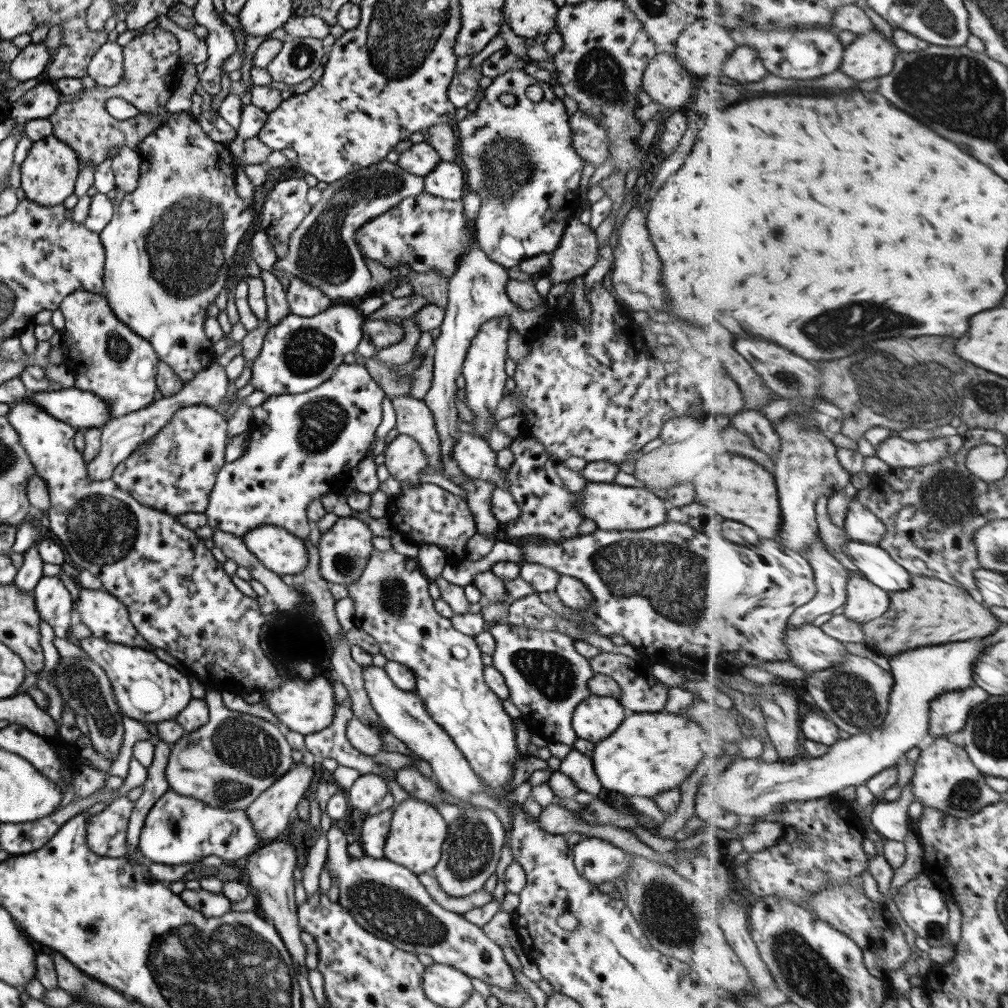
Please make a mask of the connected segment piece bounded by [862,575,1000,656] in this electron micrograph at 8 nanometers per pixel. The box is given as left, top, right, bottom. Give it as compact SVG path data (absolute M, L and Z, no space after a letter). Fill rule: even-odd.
M912 575L912 582L911 590L890 594L891 610L878 619L862 624L863 632L867 636L865 644L882 655L895 656L919 646L965 642L971 638L983 639L999 629L1000 622L991 610L982 602L973 600L967 590L925 575ZM899 628L907 632L895 634Z

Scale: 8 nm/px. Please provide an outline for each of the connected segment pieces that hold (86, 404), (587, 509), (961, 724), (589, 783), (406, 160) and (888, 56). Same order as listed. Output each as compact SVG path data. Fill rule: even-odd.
M75 386L57 391L31 392L25 394L25 397L46 414L74 427L75 430L100 428L112 419L107 402L102 402L99 395Z
M586 481L581 496L571 495L571 505L581 515L581 520L589 518L597 529L604 531L636 531L657 526L666 520L668 505L647 489L620 486L616 483L591 483Z
M977 684L939 696L930 704L929 740L956 732L961 734L974 708L989 698L987 689Z
M574 748L559 761L558 771L571 778L579 791L598 797L602 787L600 786L589 758L581 755Z
M424 140L418 143L412 143L411 147L403 150L397 159L399 168L413 176L424 177L435 165L439 163L440 158L436 150L433 150Z
M878 30L867 32L845 48L845 59L840 72L855 79L857 82L867 82L873 78L888 76L895 66L895 55L899 48Z

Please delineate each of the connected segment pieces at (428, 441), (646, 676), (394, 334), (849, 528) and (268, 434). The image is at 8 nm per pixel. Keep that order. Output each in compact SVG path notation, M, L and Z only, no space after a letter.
M407 395L396 397L391 401L391 406L395 411L394 428L398 434L413 438L423 450L427 466L433 468L437 474L443 475L443 467L439 461L439 439L429 408L422 400L409 398Z
M601 652L587 659L589 668L594 673L601 673L611 677L619 686L619 704L633 713L660 712L665 707L670 693L670 688L655 679L651 674L650 667L640 664L639 659L628 657L613 652Z
M363 318L360 324L361 337L369 341L376 351L397 344L403 338L404 332L401 320L366 320Z
M854 496L849 505L844 528L849 539L881 546L881 539L887 533L887 526L871 509Z
M343 362L337 365L335 371L329 376L329 379L323 381L318 387L299 394L267 395L267 399L262 404L255 406L255 408L250 408L252 421L247 429L249 431L249 444L247 444L245 453L243 453L243 456L239 456L239 458L233 460L233 462L224 462L216 474L213 488L209 493L207 506L202 512L206 516L207 525L212 529L219 529L239 538L241 538L243 533L257 525L275 525L284 528L287 532L293 534L293 536L303 540L303 537L307 537L309 533L309 520L307 520L307 514L305 514L309 501L320 499L323 494L331 492L331 482L338 481L344 484L349 482L349 471L352 471L359 464L359 460L364 458L365 452L367 452L371 442L374 440L375 428L381 422L381 403L383 402L383 398L383 389L369 376L363 365L357 363L346 364Z

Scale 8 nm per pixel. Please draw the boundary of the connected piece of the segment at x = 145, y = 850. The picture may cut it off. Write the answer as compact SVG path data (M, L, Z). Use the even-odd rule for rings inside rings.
M165 792L147 812L138 836L139 852L151 863L177 866L201 861L205 856L218 856L233 862L262 846L241 810L222 810L206 806L204 802Z

